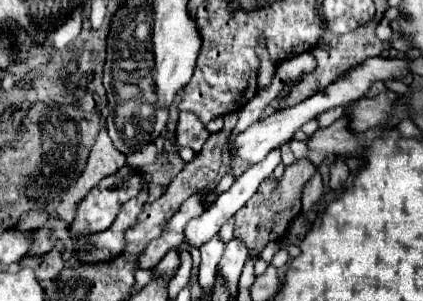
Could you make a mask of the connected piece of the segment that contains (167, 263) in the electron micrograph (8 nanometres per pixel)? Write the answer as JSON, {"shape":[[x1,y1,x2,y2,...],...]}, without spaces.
{"shape":[[169,251,157,265,155,265,155,275,159,275,159,277,165,277,165,279,171,279,173,277,173,273,177,271,177,267,179,267,179,255,177,255,177,251]]}

